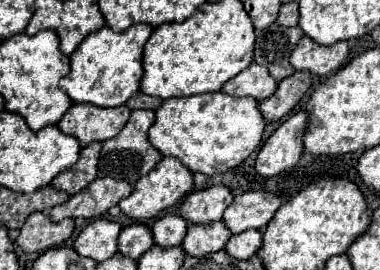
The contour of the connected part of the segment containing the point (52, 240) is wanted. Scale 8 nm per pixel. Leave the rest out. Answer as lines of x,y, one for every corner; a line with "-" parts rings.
31,213
23,223
23,227
19,229
17,245
25,253
43,253
69,239
71,233
73,233
73,219
53,223
43,213

